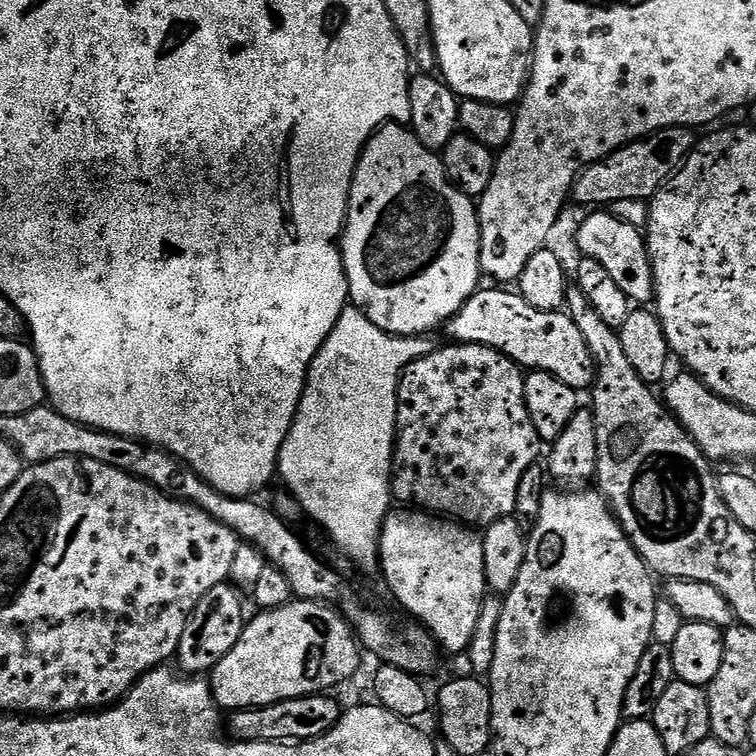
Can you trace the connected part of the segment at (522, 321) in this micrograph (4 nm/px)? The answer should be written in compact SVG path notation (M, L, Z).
M484 286L477 290L462 306L462 310L458 310L458 314L448 319L446 331L453 336L451 339L455 343L481 344L493 348L506 354L514 363L519 364L521 369L545 372L577 390L591 389L594 379L594 358L582 338L582 330L578 330L578 326L567 311L543 312L530 306L530 302L521 298L519 291L505 290L500 286L488 287L492 288Z

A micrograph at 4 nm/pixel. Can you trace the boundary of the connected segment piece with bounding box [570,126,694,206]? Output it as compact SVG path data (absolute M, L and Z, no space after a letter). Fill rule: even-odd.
M688 126L664 128L643 140L633 140L631 144L625 144L618 151L610 153L606 159L585 168L577 176L576 183L572 185L571 199L580 206L609 206L622 202L623 199L651 201L692 151L692 132L693 129Z

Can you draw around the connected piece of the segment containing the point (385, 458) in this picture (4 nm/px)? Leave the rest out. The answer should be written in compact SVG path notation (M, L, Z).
M355 306L345 308L344 312L338 318L332 333L328 335L328 341L318 350L314 362L308 371L308 381L304 383L304 393L300 399L300 405L296 411L296 421L292 424L292 431L288 433L288 439L284 442L284 453L282 456L282 468L292 476L308 476L308 481L301 486L298 491L298 499L301 509L308 512L317 520L324 524L326 531L332 535L332 540L361 568L364 572L377 571L378 568L378 541L380 538L380 529L384 519L390 515L388 508L394 501L394 453L396 451L396 407L398 406L398 393L400 391L400 375L409 368L415 360L420 360L436 351L437 341L432 341L427 335L405 338L403 336L392 336L388 332L382 331L366 314L361 312Z

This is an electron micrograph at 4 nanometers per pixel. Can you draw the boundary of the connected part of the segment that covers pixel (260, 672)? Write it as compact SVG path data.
M295 598L276 608L261 611L247 621L242 638L218 662L210 673L210 687L216 707L229 713L241 712L243 708L261 708L274 702L286 702L290 698L319 696L333 691L335 684L344 684L360 668L362 649L356 633L348 621L322 600L297 600Z

